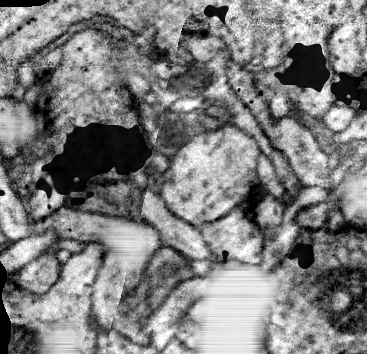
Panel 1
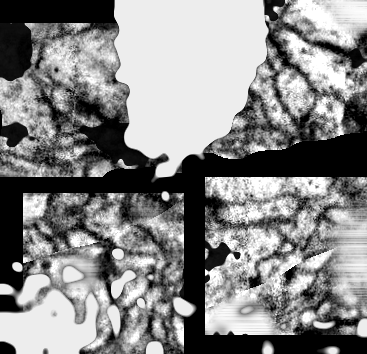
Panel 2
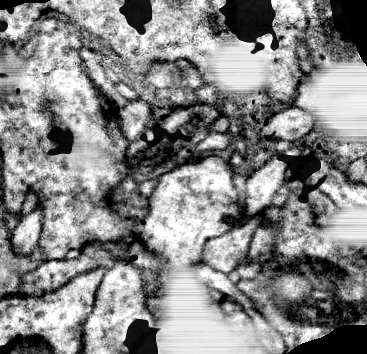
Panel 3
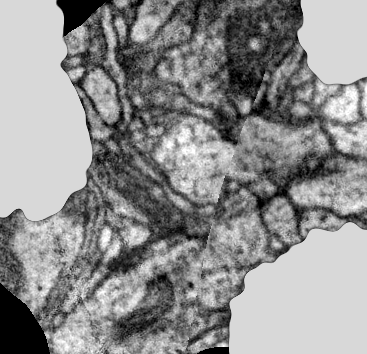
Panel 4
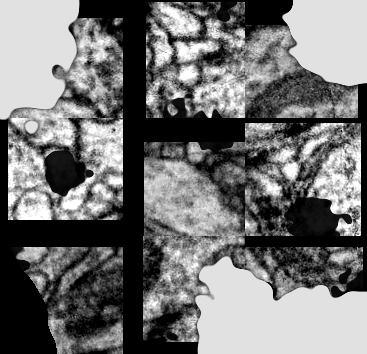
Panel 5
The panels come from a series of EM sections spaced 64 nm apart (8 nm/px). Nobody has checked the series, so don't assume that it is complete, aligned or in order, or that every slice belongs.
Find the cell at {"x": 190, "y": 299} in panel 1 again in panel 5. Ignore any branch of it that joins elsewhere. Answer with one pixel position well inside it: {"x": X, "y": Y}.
{"x": 44, "y": 125}

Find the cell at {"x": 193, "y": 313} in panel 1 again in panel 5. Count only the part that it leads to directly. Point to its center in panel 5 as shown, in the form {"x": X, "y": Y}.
{"x": 100, "y": 190}

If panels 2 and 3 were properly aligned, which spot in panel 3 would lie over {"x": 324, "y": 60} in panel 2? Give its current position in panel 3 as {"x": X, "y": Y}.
{"x": 81, "y": 304}

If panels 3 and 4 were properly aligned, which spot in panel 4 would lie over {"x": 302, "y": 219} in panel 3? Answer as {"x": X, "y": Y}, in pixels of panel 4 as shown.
{"x": 188, "y": 53}

